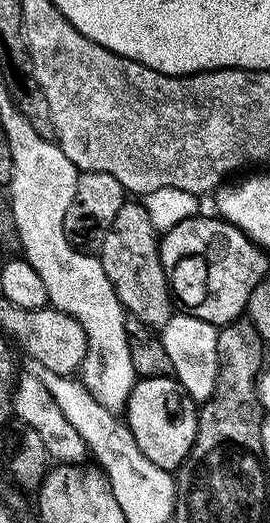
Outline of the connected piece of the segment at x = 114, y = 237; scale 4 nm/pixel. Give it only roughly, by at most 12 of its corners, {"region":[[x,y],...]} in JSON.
{"region":[[122,203],[99,256],[126,314],[164,329],[175,298],[159,231]]}

